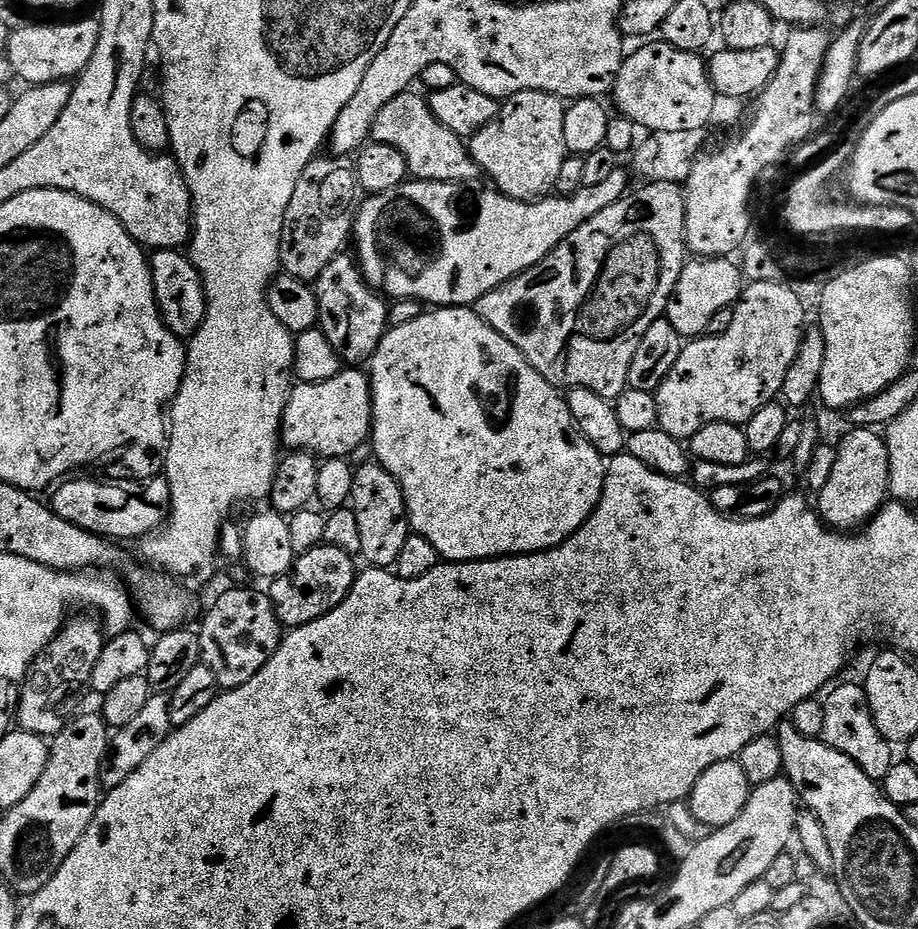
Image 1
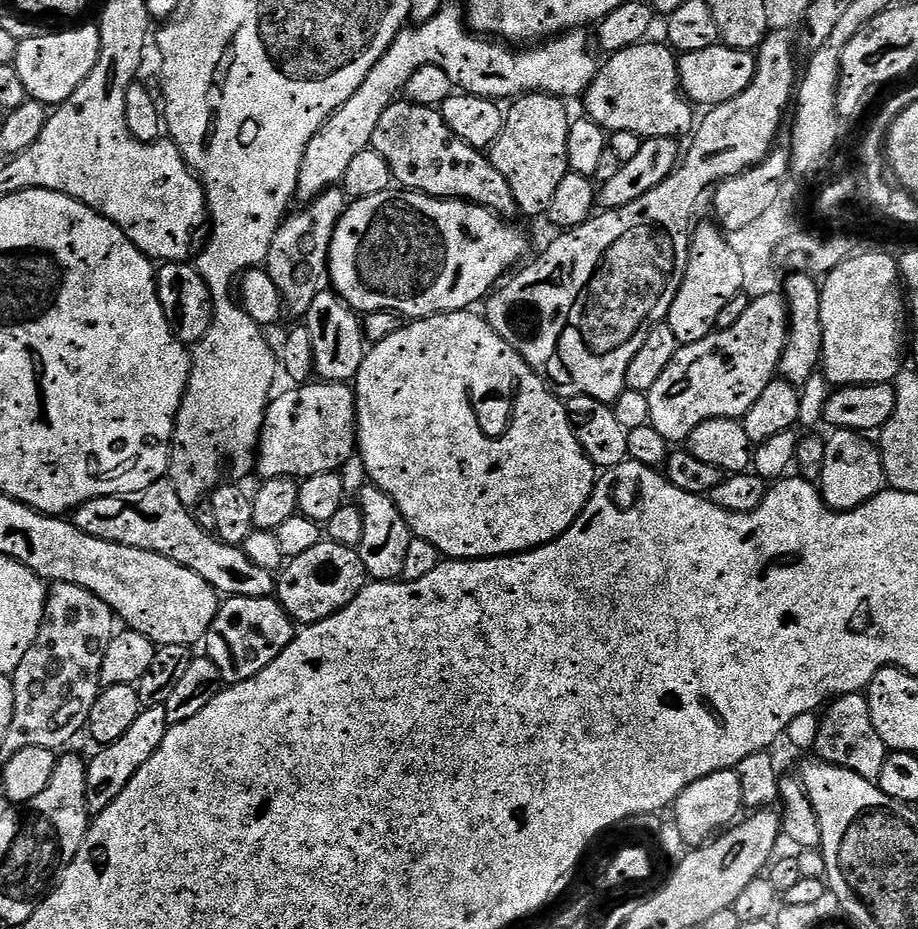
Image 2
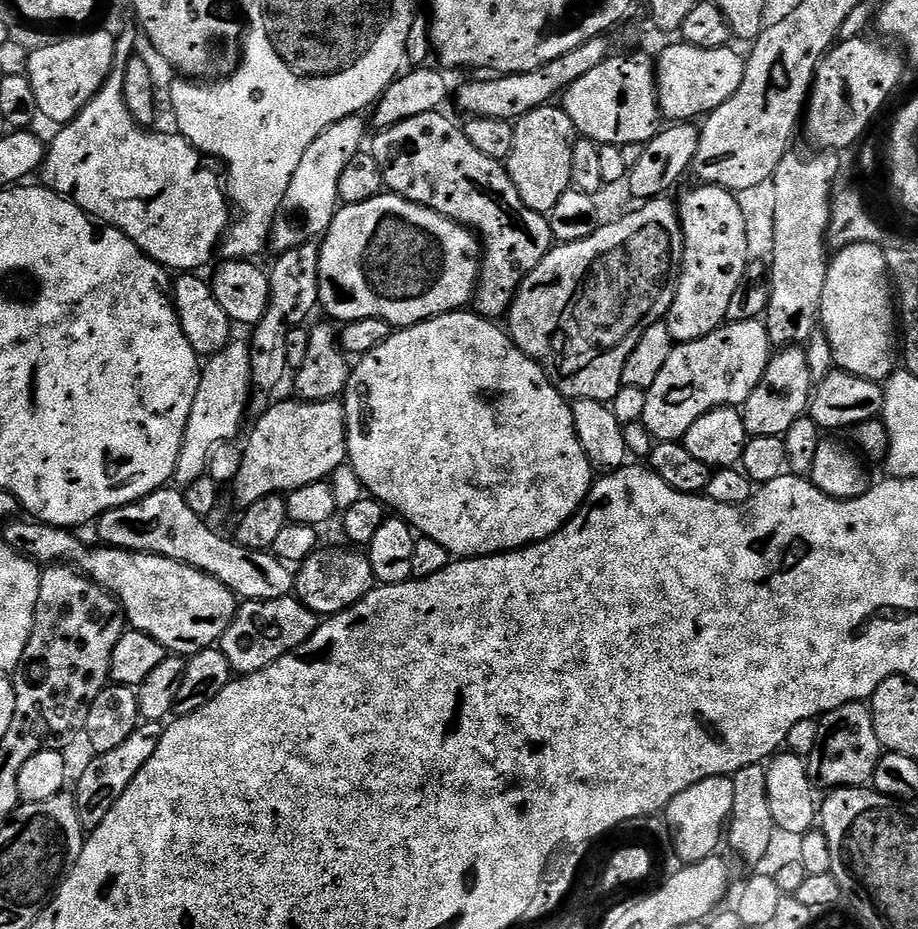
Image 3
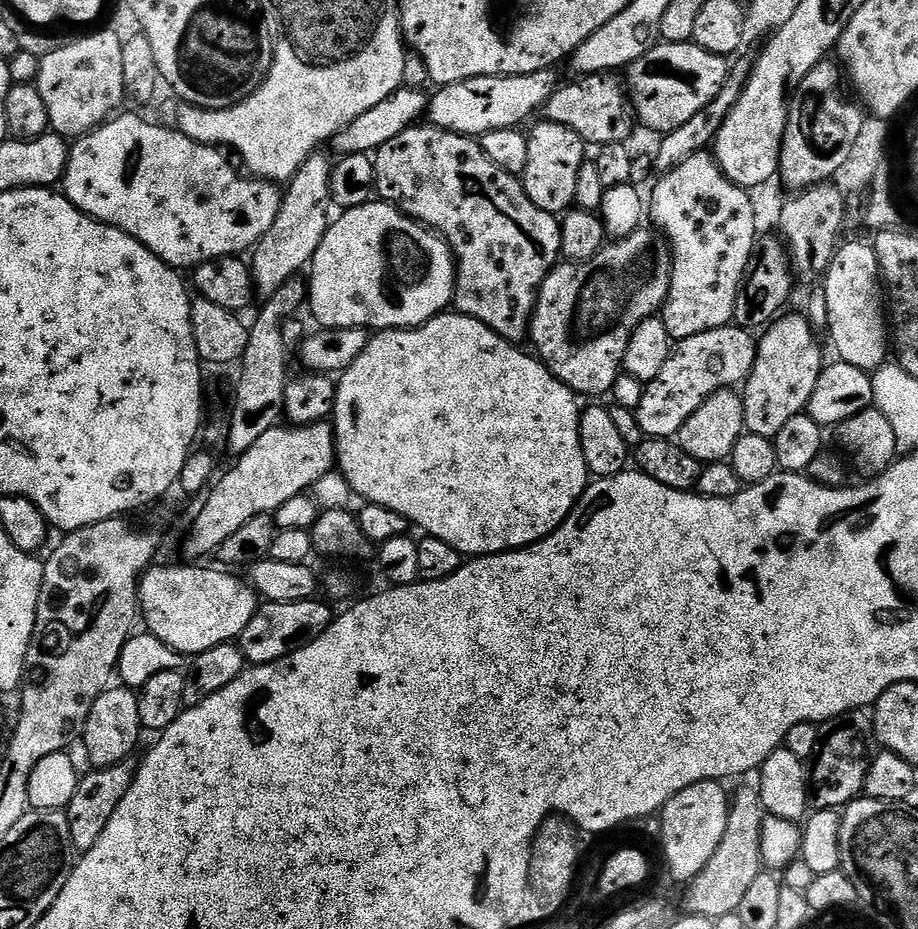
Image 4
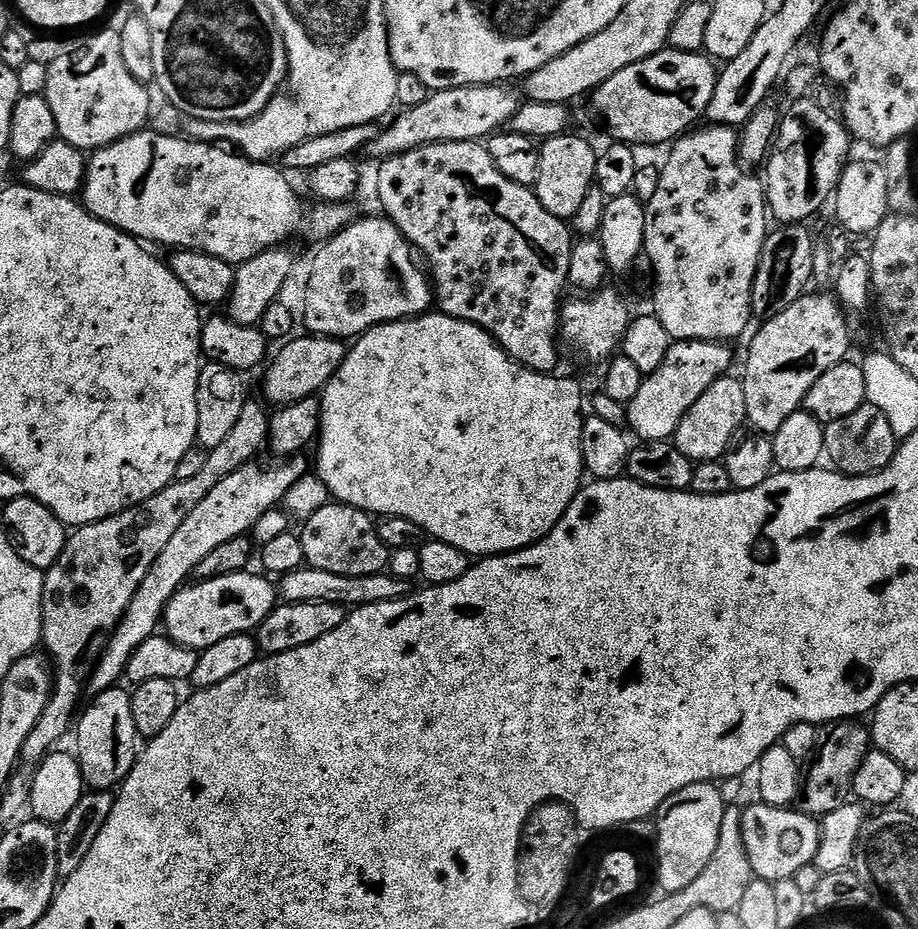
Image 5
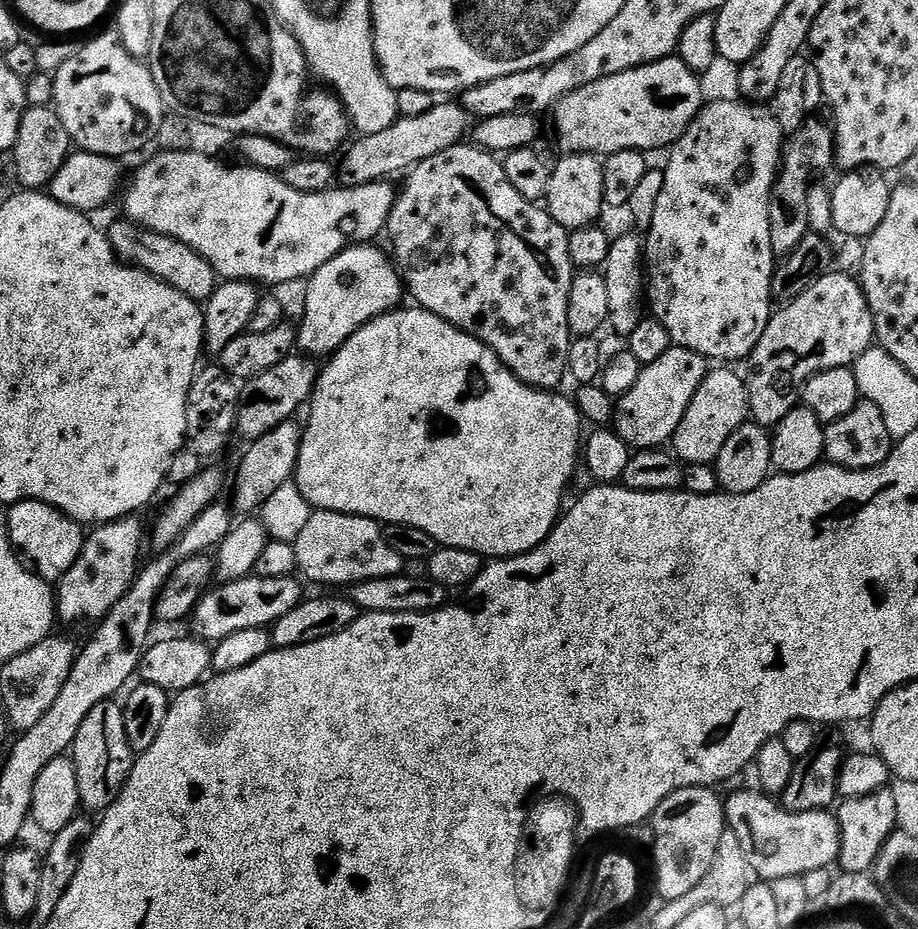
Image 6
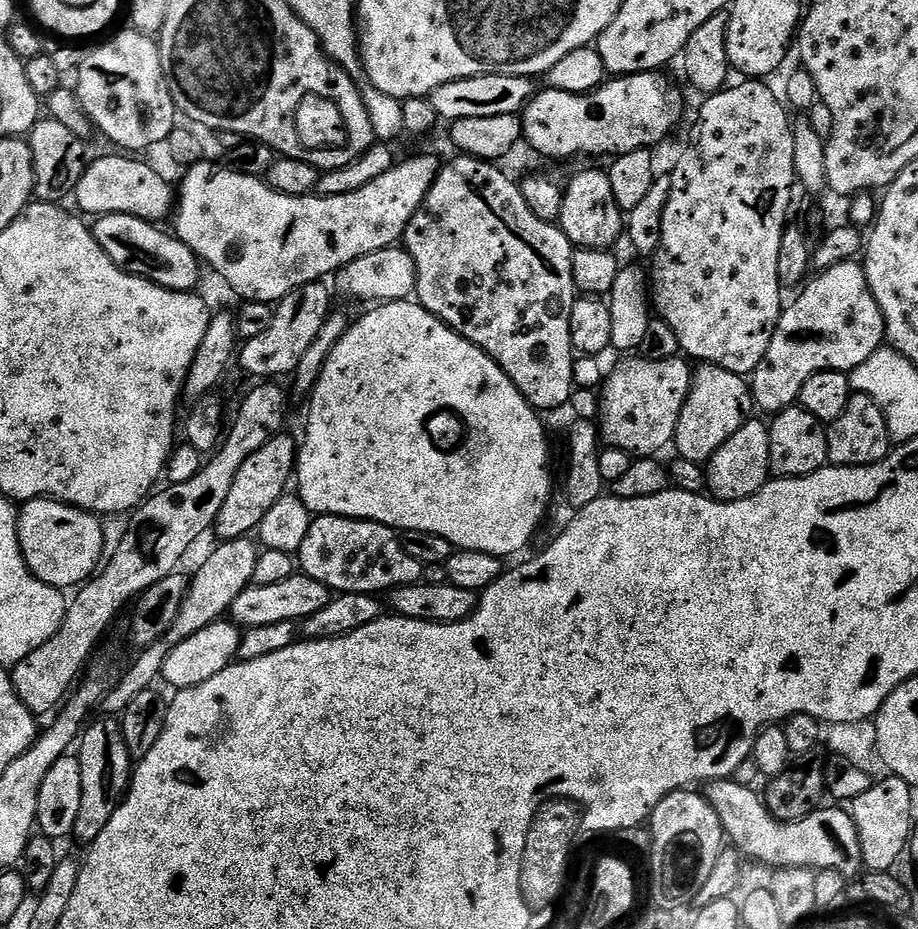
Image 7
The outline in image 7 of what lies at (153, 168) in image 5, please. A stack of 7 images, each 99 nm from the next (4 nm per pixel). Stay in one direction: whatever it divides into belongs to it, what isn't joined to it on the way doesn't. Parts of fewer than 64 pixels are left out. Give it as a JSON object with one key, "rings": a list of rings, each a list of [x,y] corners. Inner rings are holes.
{"rings":[[[412,156],[409,160],[402,161],[401,164],[400,161],[393,163],[392,168],[386,170],[386,174],[374,178],[374,182],[362,186],[362,190],[358,190],[354,194],[291,196],[290,194],[278,194],[278,190],[268,187],[261,177],[250,176],[243,170],[237,170],[237,172],[208,172],[206,165],[207,163],[204,162],[191,165],[185,171],[188,173],[185,174],[180,188],[178,184],[178,203],[174,208],[174,221],[176,220],[174,235],[182,242],[186,242],[186,246],[190,246],[190,250],[194,250],[194,254],[200,257],[207,267],[209,264],[241,296],[241,301],[271,305],[275,305],[277,302],[283,300],[284,297],[289,296],[296,288],[301,288],[307,284],[314,284],[331,277],[343,268],[345,264],[354,262],[359,256],[368,255],[383,248],[393,247],[403,237],[404,228],[410,222],[410,218],[414,218],[414,214],[422,206],[426,194],[432,189],[432,184],[436,181],[436,175],[440,173],[442,167],[441,161],[436,161],[432,156]]]}

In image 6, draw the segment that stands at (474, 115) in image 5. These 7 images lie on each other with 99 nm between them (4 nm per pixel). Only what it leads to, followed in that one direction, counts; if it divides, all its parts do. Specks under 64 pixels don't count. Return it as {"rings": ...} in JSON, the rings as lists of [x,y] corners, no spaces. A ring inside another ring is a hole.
{"rings":[[[436,102],[428,113],[418,114],[417,117],[401,115],[393,124],[386,126],[386,130],[360,136],[357,144],[347,145],[346,151],[339,157],[340,164],[338,160],[339,183],[345,188],[357,188],[392,178],[388,176],[399,177],[414,165],[426,162],[426,158],[434,158],[434,154],[461,143],[469,128],[470,117],[456,102]]]}

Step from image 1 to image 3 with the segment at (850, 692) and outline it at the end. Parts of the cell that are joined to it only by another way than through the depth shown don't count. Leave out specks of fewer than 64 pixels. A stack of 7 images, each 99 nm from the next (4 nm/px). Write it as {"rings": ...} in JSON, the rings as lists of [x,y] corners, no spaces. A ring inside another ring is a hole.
{"rings":[[[864,702],[838,706],[838,710],[830,710],[822,717],[819,726],[818,746],[814,746],[806,758],[813,785],[820,790],[871,785],[872,775],[882,755],[878,734],[874,734],[871,707]]]}

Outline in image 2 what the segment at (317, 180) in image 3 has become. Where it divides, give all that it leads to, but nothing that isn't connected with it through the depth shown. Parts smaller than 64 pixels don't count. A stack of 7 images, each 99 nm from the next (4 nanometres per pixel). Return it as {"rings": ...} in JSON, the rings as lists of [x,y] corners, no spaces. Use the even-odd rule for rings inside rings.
{"rings":[[[444,6],[436,17],[425,24],[405,27],[388,48],[388,52],[374,66],[374,70],[366,76],[366,82],[362,82],[356,93],[321,126],[318,134],[310,138],[310,146],[306,146],[306,154],[298,174],[296,196],[299,199],[311,202],[328,188],[337,187],[343,181],[352,159],[370,147],[374,130],[378,127],[378,118],[382,118],[389,106],[396,103],[412,75],[422,66],[433,64],[446,70],[453,85],[461,93],[497,102],[508,102],[529,92],[547,92],[549,96],[561,98],[580,98],[596,77],[597,53],[590,43],[587,31],[565,32],[562,36],[541,42],[527,50],[517,50],[507,43],[470,34],[466,27],[465,13],[457,8]]]}

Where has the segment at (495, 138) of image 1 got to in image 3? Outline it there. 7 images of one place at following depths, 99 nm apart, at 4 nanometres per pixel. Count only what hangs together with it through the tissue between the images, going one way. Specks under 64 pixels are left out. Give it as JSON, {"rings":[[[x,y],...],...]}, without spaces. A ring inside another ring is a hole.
{"rings":[[[555,103],[543,104],[530,110],[514,124],[514,150],[508,155],[508,176],[518,190],[518,198],[530,210],[551,214],[558,198],[572,187],[572,159],[578,133],[570,114]]]}

